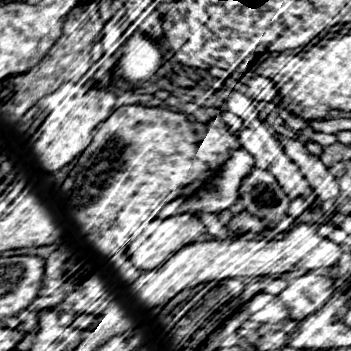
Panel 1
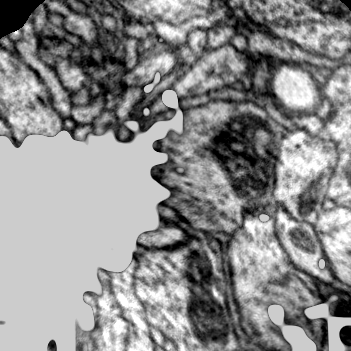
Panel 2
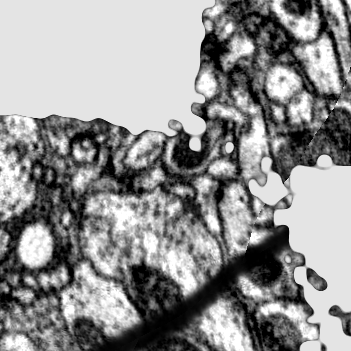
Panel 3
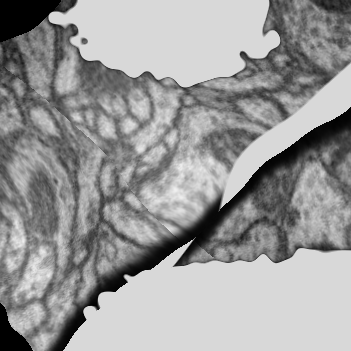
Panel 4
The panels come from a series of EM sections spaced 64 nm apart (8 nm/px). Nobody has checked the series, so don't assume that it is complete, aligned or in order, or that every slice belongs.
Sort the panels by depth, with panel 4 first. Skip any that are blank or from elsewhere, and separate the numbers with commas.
4, 2, 1, 3

